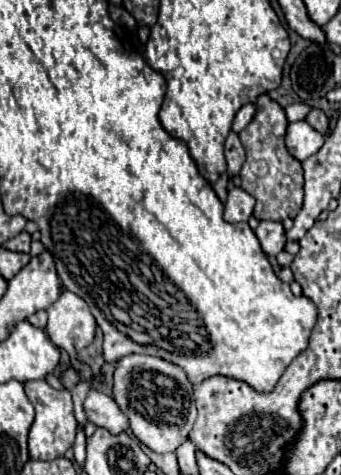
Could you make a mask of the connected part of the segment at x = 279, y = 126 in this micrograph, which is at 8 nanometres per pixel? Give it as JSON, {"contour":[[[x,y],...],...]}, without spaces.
{"contour":[[[260,95],[256,105],[258,113],[254,115],[252,123],[240,133],[240,141],[246,149],[246,161],[240,171],[242,189],[256,199],[254,217],[258,221],[284,221],[286,217],[294,217],[302,207],[302,165],[284,147],[288,121],[282,107],[268,95]]]}

